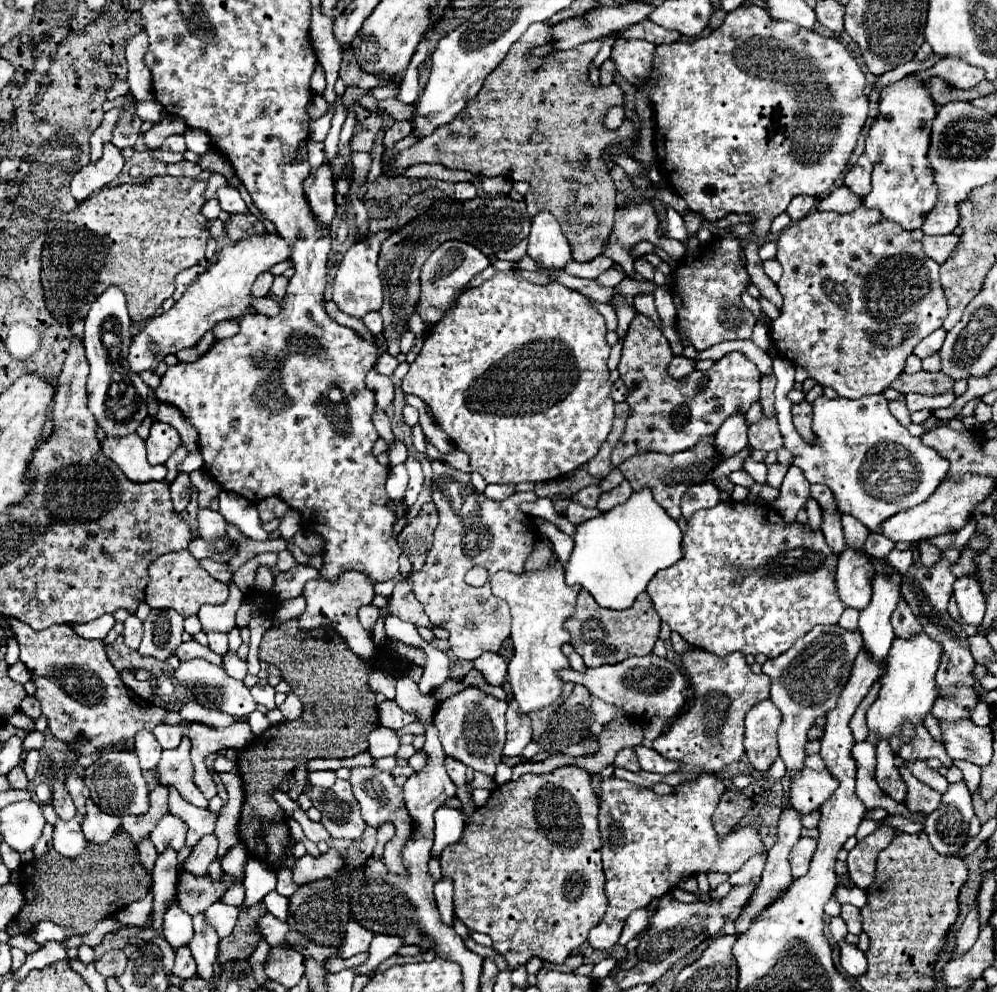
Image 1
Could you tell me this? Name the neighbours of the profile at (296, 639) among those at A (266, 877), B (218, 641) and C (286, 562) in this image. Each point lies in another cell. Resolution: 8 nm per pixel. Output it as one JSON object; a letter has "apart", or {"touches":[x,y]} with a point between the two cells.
{"A":{"touches":[262,863]},"B":"apart","C":"apart"}

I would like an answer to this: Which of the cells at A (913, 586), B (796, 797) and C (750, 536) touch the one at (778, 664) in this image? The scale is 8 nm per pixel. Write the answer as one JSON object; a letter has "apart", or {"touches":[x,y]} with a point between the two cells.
{"A":"apart","B":{"touches":[801,771]},"C":{"touches":[801,638]}}

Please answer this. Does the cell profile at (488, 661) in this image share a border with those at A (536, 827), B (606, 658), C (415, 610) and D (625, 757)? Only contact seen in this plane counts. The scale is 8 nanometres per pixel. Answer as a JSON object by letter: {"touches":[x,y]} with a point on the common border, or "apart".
{"A":"apart","B":"apart","C":"apart","D":"apart"}

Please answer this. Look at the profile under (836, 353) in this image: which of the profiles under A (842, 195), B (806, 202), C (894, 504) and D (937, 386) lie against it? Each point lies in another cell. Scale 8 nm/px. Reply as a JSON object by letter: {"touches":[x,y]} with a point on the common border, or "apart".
{"A":{"touches":[838,212]},"B":{"touches":[804,216]},"C":{"touches":[859,397]},"D":{"touches":[895,379]}}

